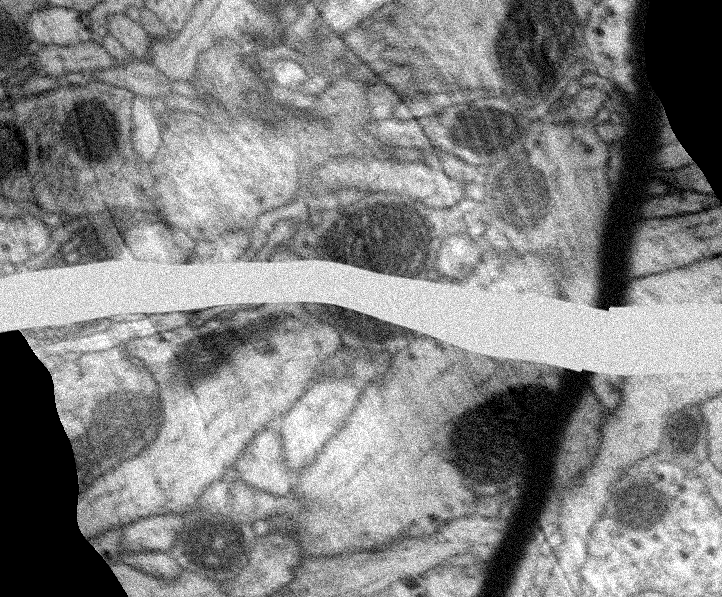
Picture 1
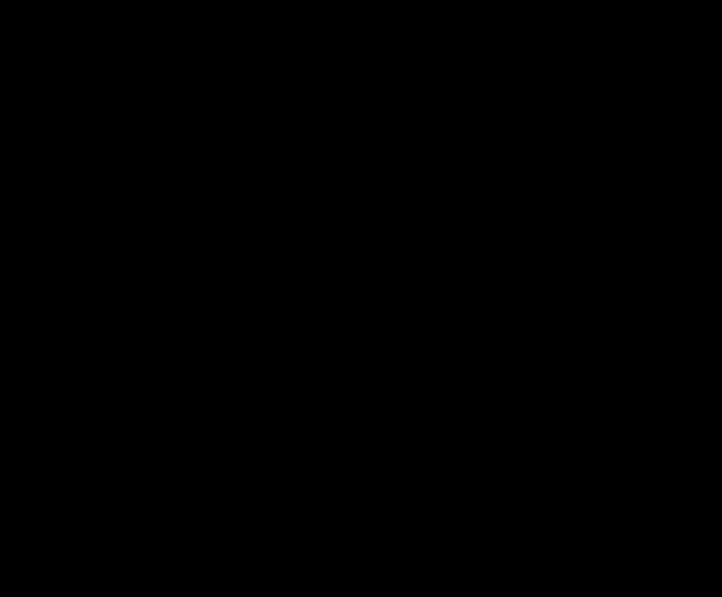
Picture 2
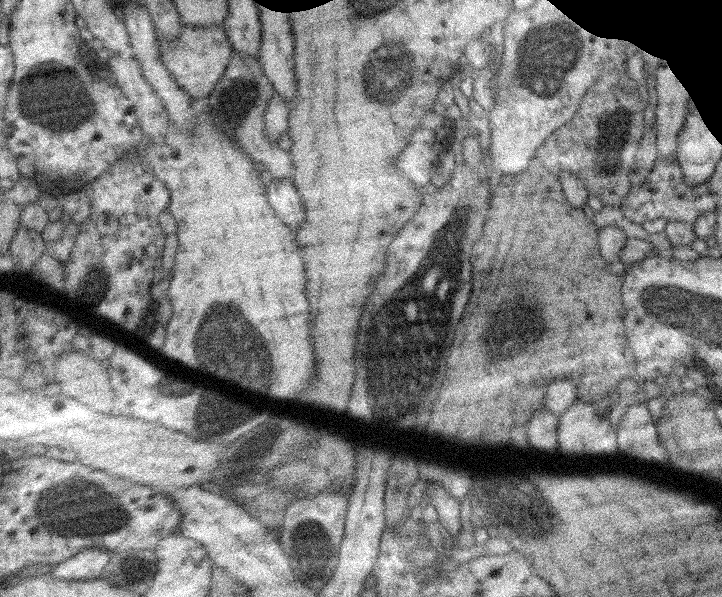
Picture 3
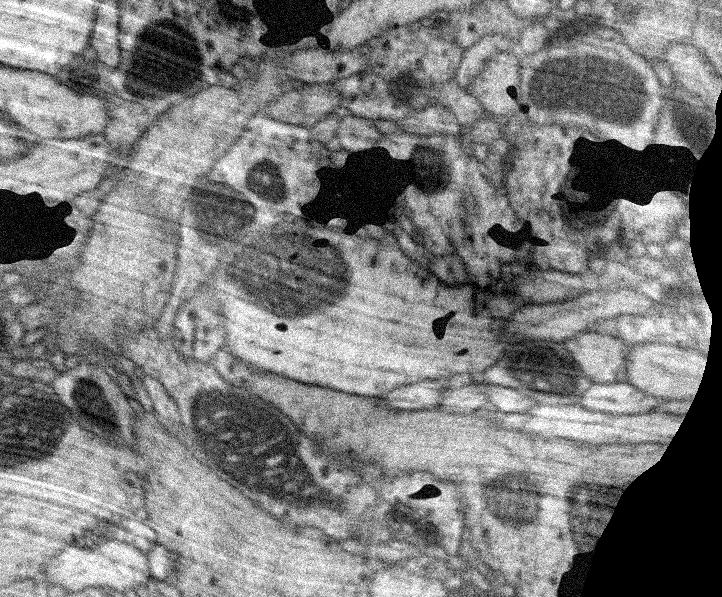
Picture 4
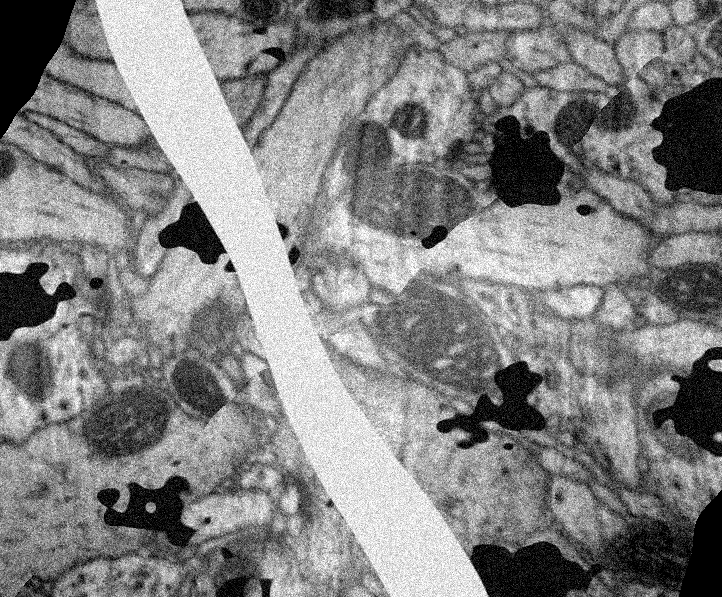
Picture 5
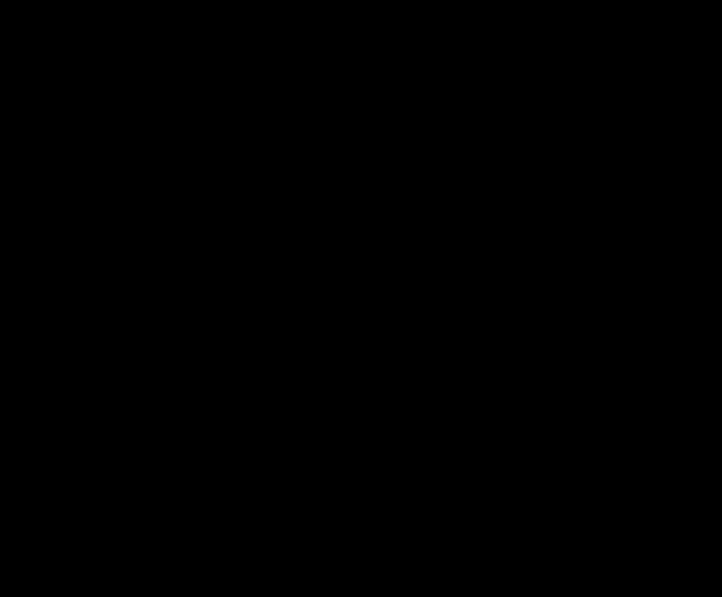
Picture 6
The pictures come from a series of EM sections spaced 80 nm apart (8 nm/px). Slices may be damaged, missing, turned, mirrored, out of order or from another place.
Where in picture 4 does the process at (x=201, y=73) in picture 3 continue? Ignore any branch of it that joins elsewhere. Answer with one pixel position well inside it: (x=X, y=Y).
(x=601, y=357)

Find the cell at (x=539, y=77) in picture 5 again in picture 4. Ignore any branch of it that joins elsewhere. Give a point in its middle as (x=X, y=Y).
(x=436, y=120)

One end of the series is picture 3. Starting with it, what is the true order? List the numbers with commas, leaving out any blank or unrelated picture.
3, 4, 5, 1

